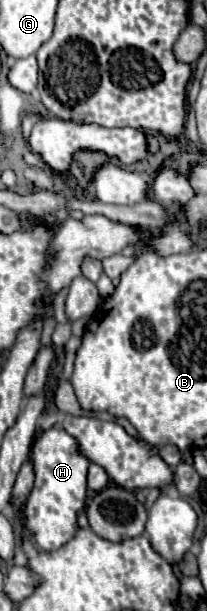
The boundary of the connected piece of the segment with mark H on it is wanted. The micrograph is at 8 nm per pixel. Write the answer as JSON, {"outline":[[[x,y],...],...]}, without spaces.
{"outline":[[[56,425],[42,431],[34,443],[40,443],[40,455],[32,455],[36,479],[22,511],[22,519],[28,531],[34,535],[38,547],[42,547],[44,551],[54,551],[62,547],[76,531],[76,515],[84,509],[86,501],[88,459],[78,453],[76,439]]]}

